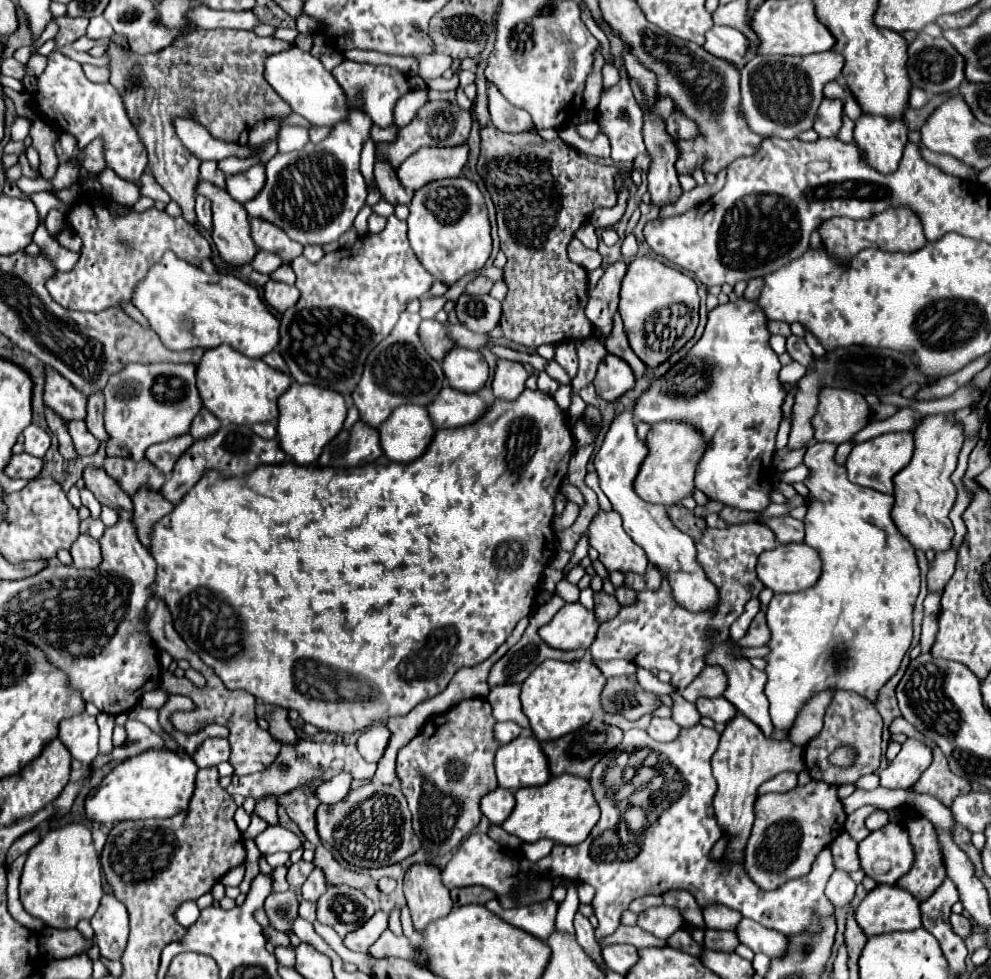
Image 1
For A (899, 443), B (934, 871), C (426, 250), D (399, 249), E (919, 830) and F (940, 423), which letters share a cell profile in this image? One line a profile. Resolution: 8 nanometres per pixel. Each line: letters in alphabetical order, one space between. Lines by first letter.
A
B E
C
D
F

